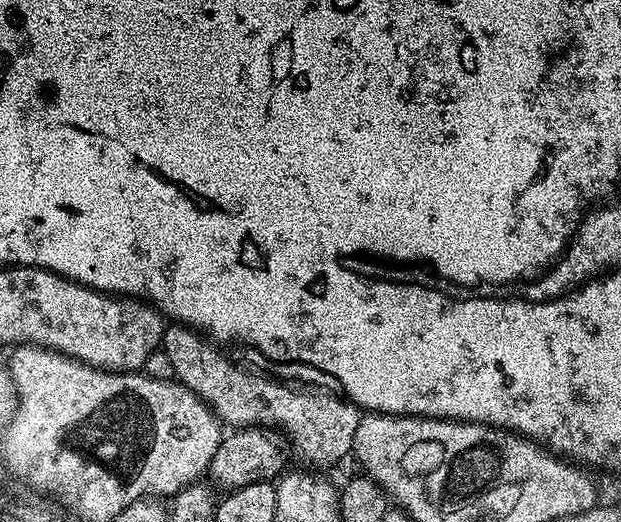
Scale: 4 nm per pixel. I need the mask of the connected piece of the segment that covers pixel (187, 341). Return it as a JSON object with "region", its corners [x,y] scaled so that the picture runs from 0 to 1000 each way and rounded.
{"region":[[[303,623],[267,625],[258,670],[266,672],[275,692],[283,732],[312,749],[343,785],[357,812],[375,822],[444,822],[465,843],[477,877],[480,872],[481,877],[506,887],[498,891],[510,898],[523,898],[517,895],[530,895],[567,866],[572,822],[578,822],[583,789],[560,762],[548,755],[515,757],[504,749],[510,745],[486,745],[444,724],[412,726],[391,705],[380,703],[356,674],[361,670],[351,659]]]}

